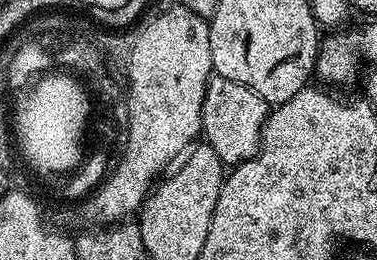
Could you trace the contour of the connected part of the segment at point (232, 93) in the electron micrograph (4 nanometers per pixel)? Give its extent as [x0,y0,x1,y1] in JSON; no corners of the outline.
[201,75,269,166]

